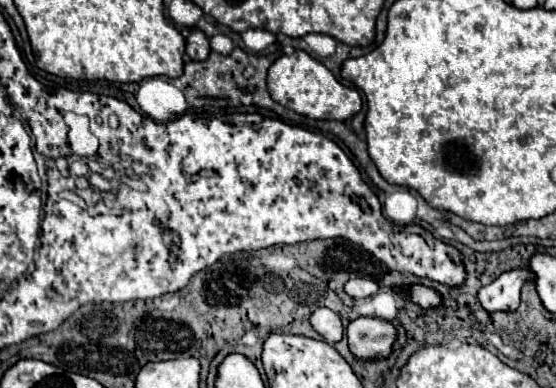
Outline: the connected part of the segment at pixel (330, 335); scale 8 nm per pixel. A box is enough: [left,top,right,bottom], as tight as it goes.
[311,308,343,342]

